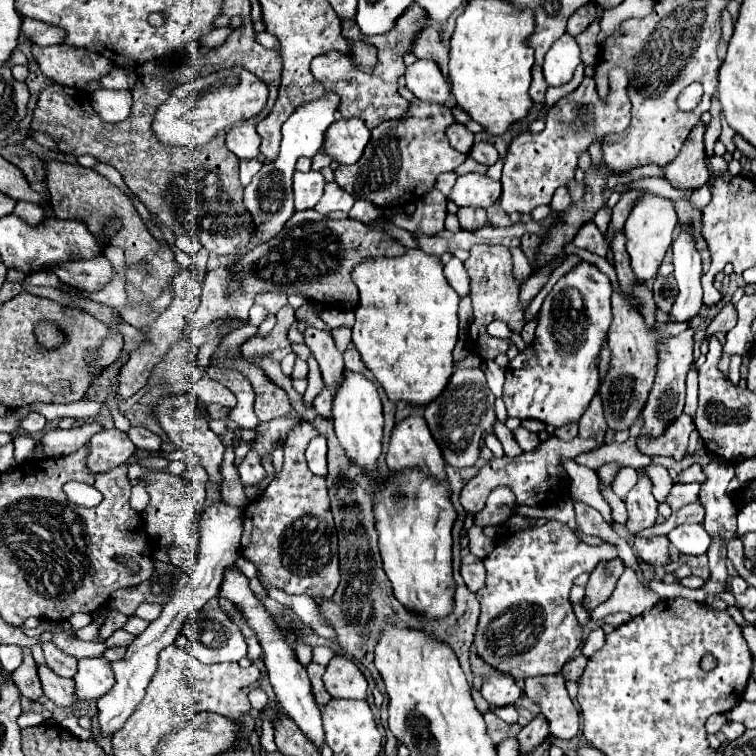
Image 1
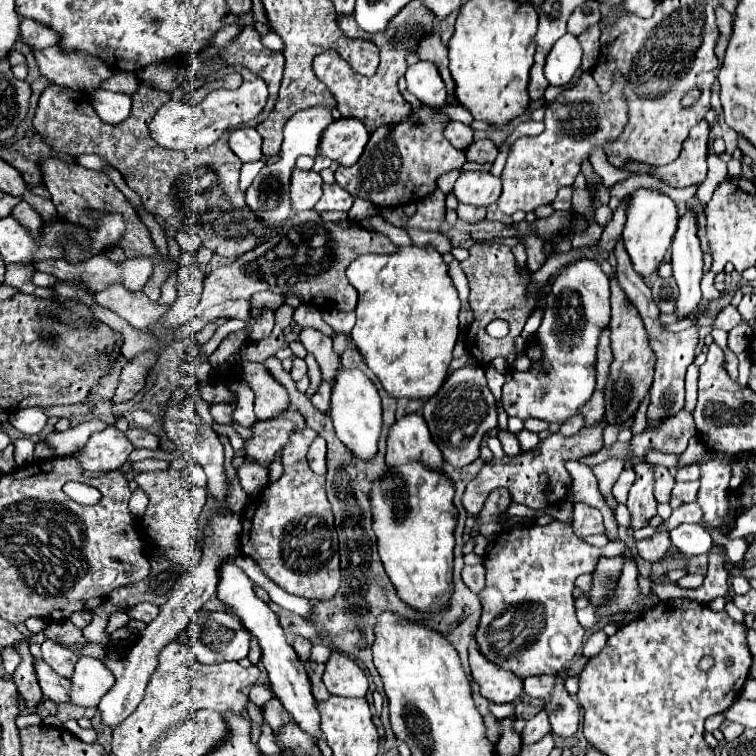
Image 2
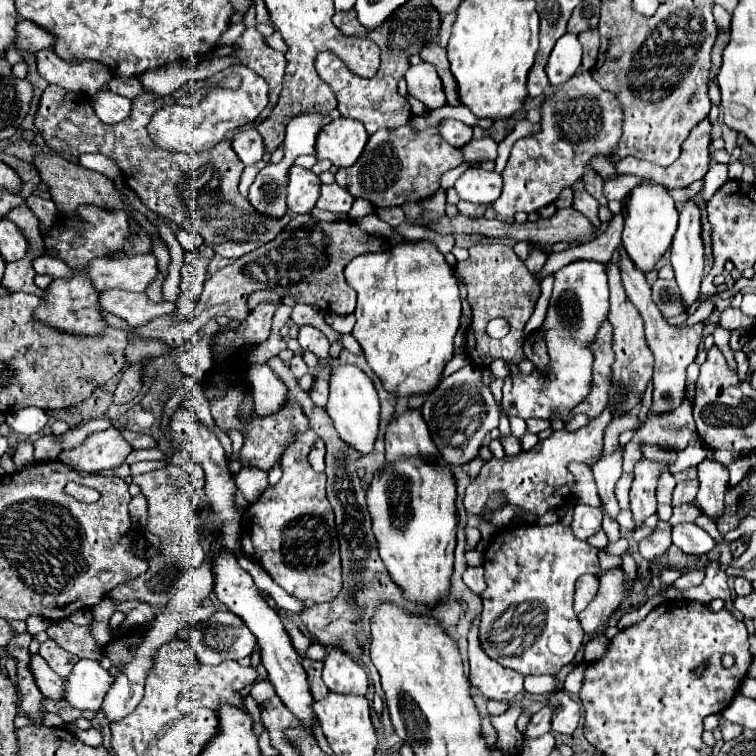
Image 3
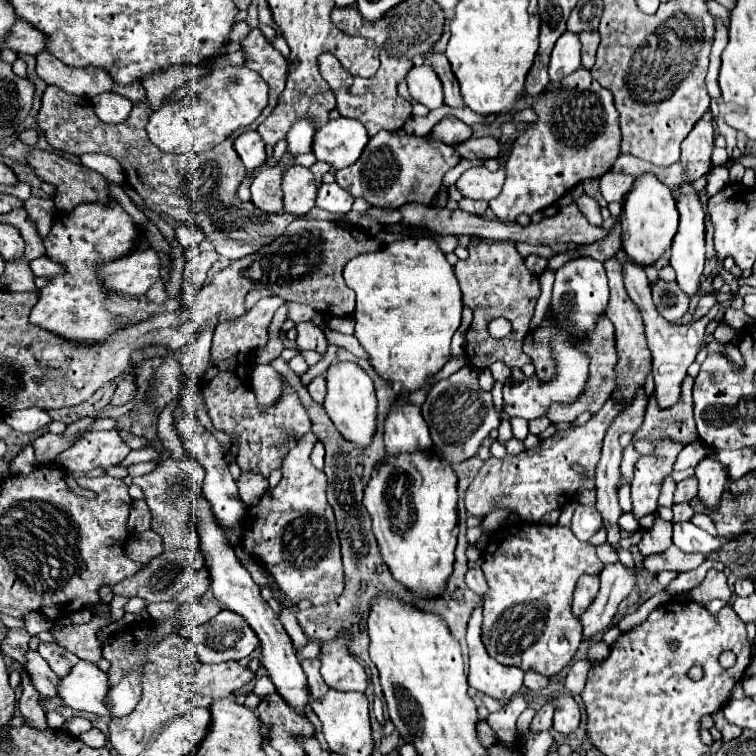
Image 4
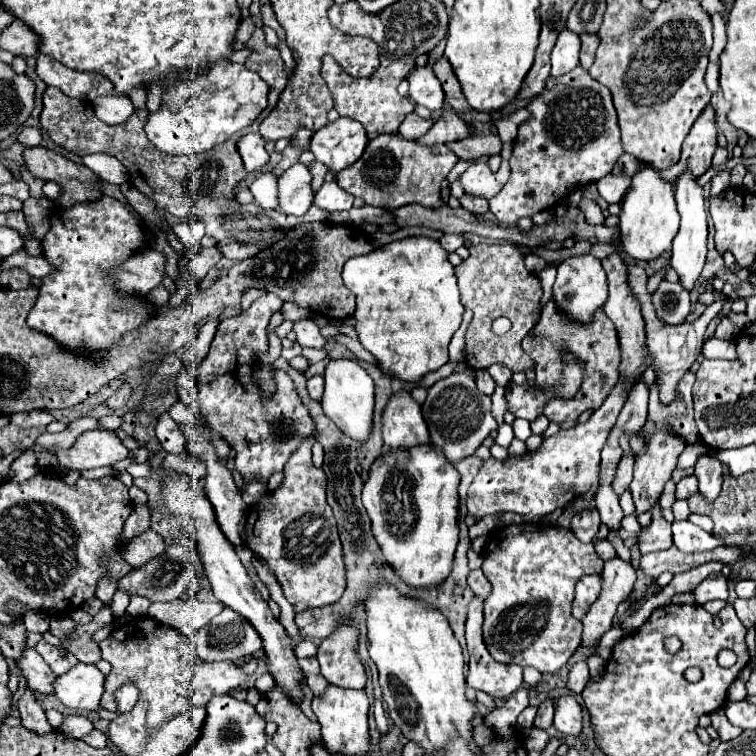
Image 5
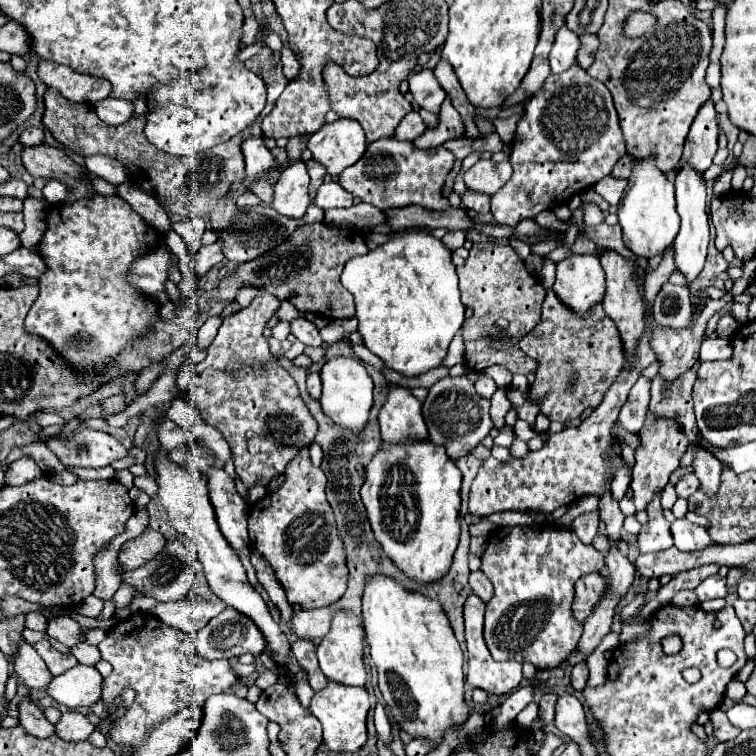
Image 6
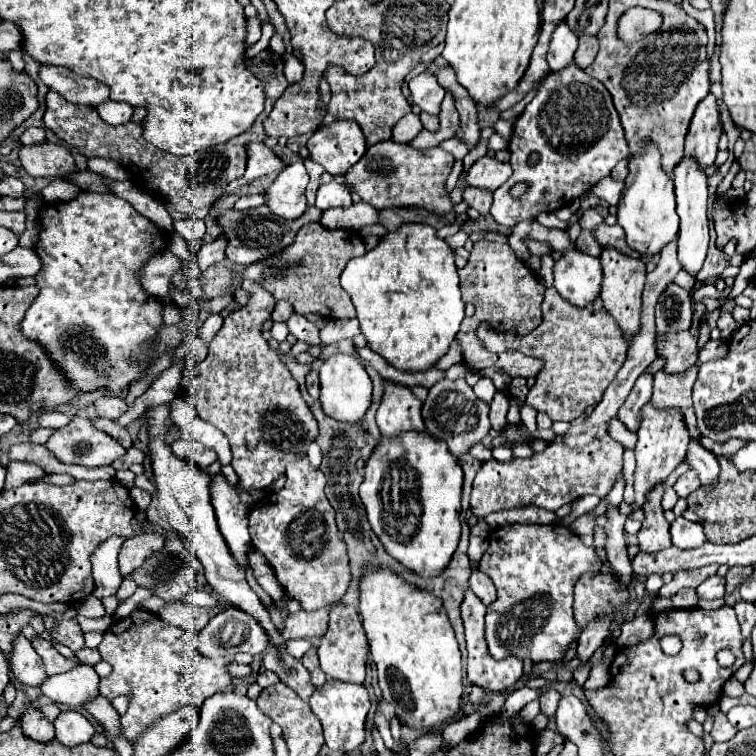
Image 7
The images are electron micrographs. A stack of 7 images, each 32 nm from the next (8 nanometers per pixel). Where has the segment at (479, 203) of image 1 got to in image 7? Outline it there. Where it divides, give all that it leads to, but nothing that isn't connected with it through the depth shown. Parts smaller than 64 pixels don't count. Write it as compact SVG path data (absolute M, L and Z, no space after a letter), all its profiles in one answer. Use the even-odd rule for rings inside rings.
M486 154L470 166L466 180L468 180L468 186L496 190L500 184L504 184L510 178L510 174L512 174L510 164L504 164L494 156Z

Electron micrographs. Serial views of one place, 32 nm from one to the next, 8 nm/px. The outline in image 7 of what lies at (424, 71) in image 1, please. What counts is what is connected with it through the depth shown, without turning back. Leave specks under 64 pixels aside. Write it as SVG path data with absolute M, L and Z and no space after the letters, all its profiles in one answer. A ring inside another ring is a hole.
M422 72L416 78L412 78L408 86L412 92L412 104L416 104L426 114L432 114L432 116L440 114L444 88L436 82L434 76L430 76L428 72Z

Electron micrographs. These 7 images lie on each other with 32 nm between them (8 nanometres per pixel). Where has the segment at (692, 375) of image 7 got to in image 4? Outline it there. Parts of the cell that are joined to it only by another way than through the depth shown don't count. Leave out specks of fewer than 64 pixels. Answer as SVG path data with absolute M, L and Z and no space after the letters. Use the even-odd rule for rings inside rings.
M686 376L682 382L680 402L676 406L670 406L668 410L658 410L658 402L652 392L646 420L642 428L634 434L634 438L644 438L650 442L656 438L670 438L684 446L698 440L694 416L692 416L692 384L694 378Z

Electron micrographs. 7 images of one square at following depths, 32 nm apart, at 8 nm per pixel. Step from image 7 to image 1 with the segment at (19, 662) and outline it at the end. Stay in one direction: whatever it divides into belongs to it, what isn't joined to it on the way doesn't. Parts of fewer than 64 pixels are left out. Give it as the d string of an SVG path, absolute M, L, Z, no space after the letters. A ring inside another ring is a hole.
M46 664L38 666L38 676L42 682L44 694L56 704L56 706L70 706L76 702L74 698L74 682L68 678L62 678L48 670Z

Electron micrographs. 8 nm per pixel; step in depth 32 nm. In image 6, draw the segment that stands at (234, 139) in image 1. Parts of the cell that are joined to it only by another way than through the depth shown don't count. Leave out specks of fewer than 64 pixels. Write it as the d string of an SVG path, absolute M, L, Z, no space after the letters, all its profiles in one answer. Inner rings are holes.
M248 138L242 142L242 152L246 160L246 178L258 178L276 170L272 152L264 146L262 138Z

